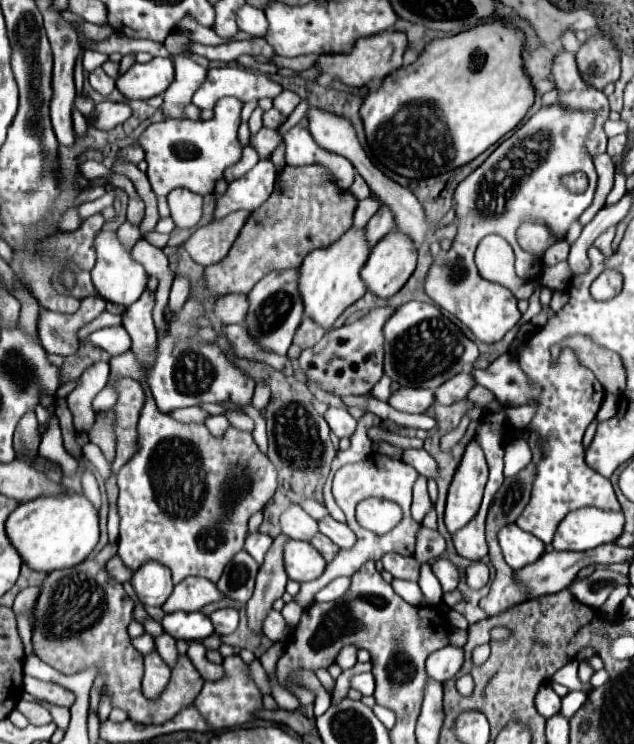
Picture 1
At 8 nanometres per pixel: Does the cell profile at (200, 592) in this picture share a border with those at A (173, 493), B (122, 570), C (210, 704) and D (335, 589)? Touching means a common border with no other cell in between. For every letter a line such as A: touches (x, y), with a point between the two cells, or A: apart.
A: touches (196, 576)
B: apart
C: apart
D: apart

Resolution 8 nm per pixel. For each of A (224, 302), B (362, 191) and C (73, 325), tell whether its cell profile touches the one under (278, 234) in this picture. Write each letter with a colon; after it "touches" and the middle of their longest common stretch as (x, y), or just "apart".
A: touches (232, 292)
B: touches (353, 193)
C: apart

